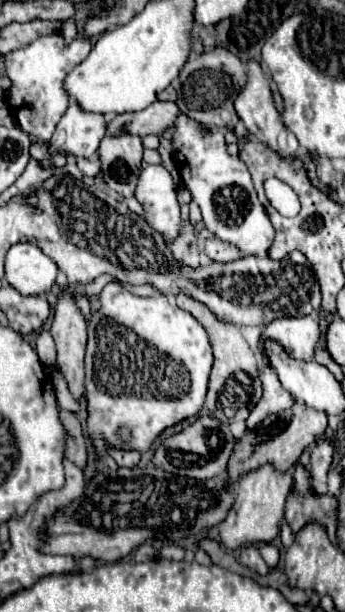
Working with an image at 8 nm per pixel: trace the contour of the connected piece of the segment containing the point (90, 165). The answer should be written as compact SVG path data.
M75 157L75 163L79 165L81 173L83 173L83 175L87 175L87 177L95 177L95 175L97 175L97 171L101 169L101 161L99 161L99 157L95 157L95 159Z

